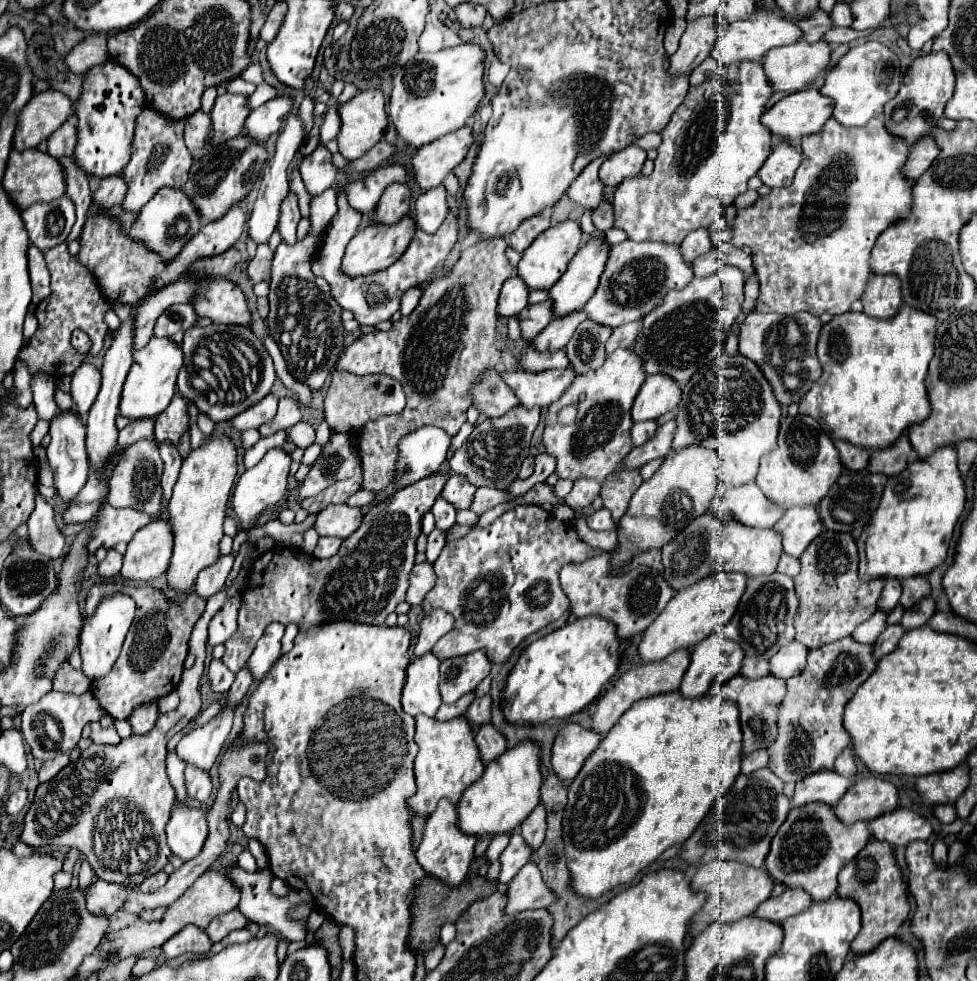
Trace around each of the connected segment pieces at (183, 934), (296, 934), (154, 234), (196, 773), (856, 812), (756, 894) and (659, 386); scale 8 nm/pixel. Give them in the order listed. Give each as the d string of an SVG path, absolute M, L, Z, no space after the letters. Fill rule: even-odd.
M188 925L188 929L182 929L176 933L176 937L168 939L161 950L166 958L173 959L186 953L205 954L210 949L210 943L212 941L208 939L206 931Z
M232 865L228 869L228 879L236 883L236 887L240 889L242 897L240 897L240 903L238 903L238 909L240 913L252 921L252 923L258 923L258 925L270 925L276 933L280 933L282 937L286 937L288 941L304 941L306 939L306 929L304 929L304 923L302 921L292 921L288 919L288 909L302 903L302 901L310 901L308 899L308 893L296 893L296 891L290 891L288 897L280 899L280 897L274 897L270 893L270 881L272 881L272 873L270 869L264 869L264 871L256 871L256 873L246 873L240 865Z
M164 187L142 207L140 215L132 223L128 237L138 243L144 243L148 249L158 253L162 257L162 261L172 261L180 253L180 249L188 243L188 239L192 239L198 233L200 225L202 225L202 221L200 221L200 215L196 213L196 209L192 209L192 201L188 201L188 197L184 197L184 193L180 189ZM180 219L186 221L186 229L176 229L176 223Z
M186 765L184 783L186 783L186 793L196 801L204 803L212 793L212 781L208 773L200 773L200 769L192 769L190 765Z
M866 777L856 781L844 797L834 805L836 817L844 825L852 825L854 821L870 821L898 807L898 791L896 787L878 777Z
M712 861L700 867L694 873L692 881L694 881L692 891L702 891L708 895L708 899L702 911L698 911L690 919L690 923L732 923L742 917L748 917L754 913L756 905L760 905L770 897L770 891L774 887L772 879L768 879L768 873L764 873L764 869L752 869L752 867L744 869L744 865L738 865L734 861Z
M646 377L632 405L632 421L658 419L672 411L680 401L680 393L682 391L676 381L668 381L668 377Z

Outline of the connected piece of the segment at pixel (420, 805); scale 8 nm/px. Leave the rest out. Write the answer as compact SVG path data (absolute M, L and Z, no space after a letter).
M416 717L416 733L414 743L418 745L418 755L414 759L414 775L416 775L416 793L408 797L408 809L412 815L428 817L434 813L438 801L446 797L450 803L456 803L462 791L478 781L484 773L484 765L480 765L480 753L476 753L474 733L462 717L440 723L432 717Z

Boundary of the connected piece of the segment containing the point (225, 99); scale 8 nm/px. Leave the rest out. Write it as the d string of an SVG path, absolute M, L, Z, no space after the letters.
M224 93L216 99L210 119L212 119L212 133L210 133L210 145L216 147L228 139L234 139L240 135L240 129L244 127L244 117L248 117L250 109L246 107L244 95L232 95Z

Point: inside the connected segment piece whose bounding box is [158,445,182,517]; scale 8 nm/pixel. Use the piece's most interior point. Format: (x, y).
(172, 460)

